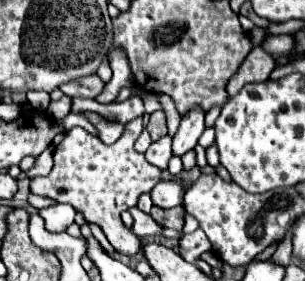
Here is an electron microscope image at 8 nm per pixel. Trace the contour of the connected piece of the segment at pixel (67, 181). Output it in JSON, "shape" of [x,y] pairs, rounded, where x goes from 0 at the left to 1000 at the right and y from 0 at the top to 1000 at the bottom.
{"shape":[[[466,420],[413,441],[413,463],[387,505],[348,520],[328,491],[289,477],[269,456],[216,470],[210,498],[177,534],[170,612],[144,633],[98,641],[98,683],[151,698],[177,719],[216,719],[275,769],[289,797],[321,797],[374,890],[420,911],[459,897],[459,847],[400,797],[393,754],[446,733],[452,705],[492,683],[525,648],[525,598],[479,584],[472,548],[439,534],[439,505],[466,470]]]}

